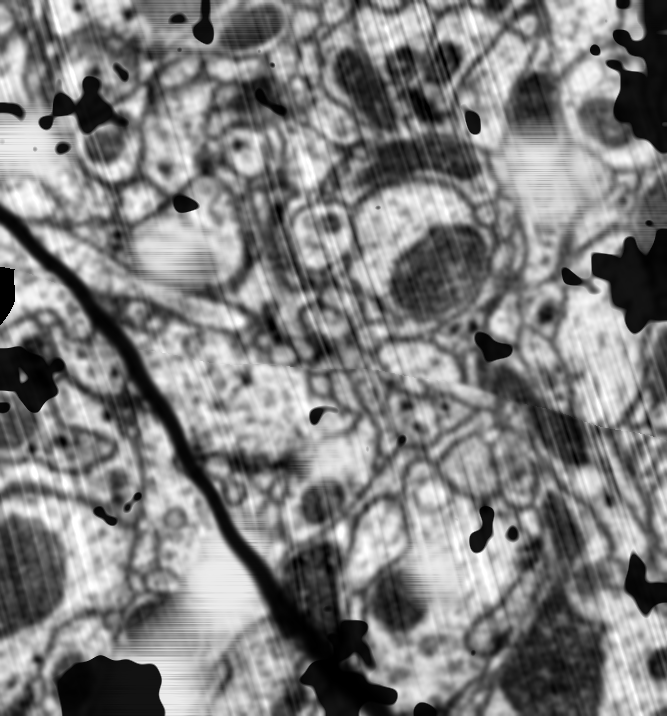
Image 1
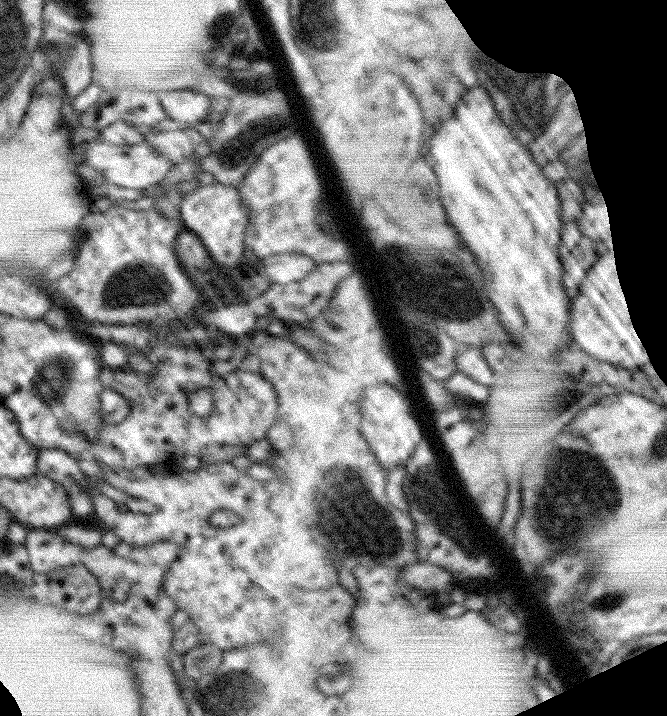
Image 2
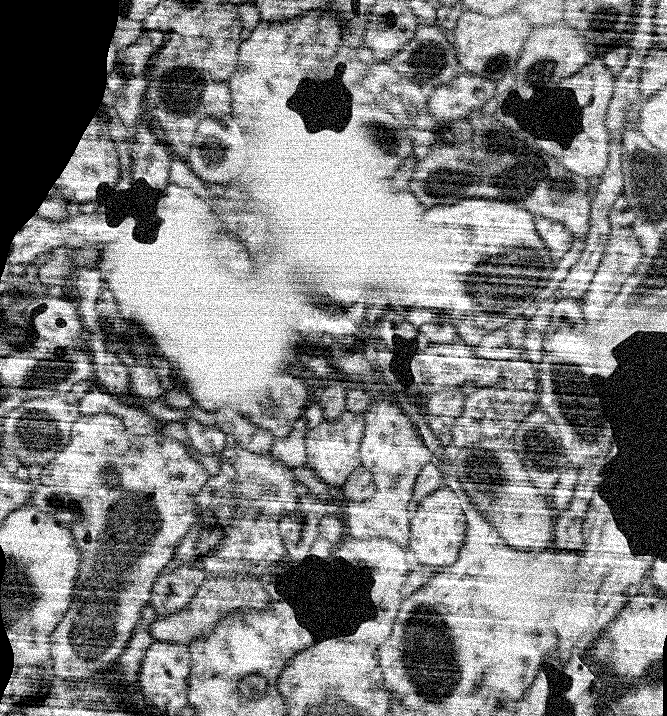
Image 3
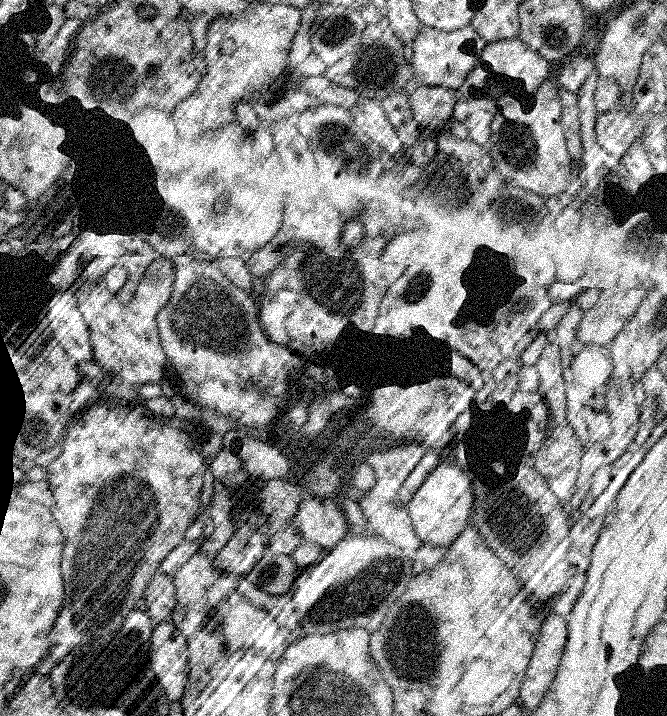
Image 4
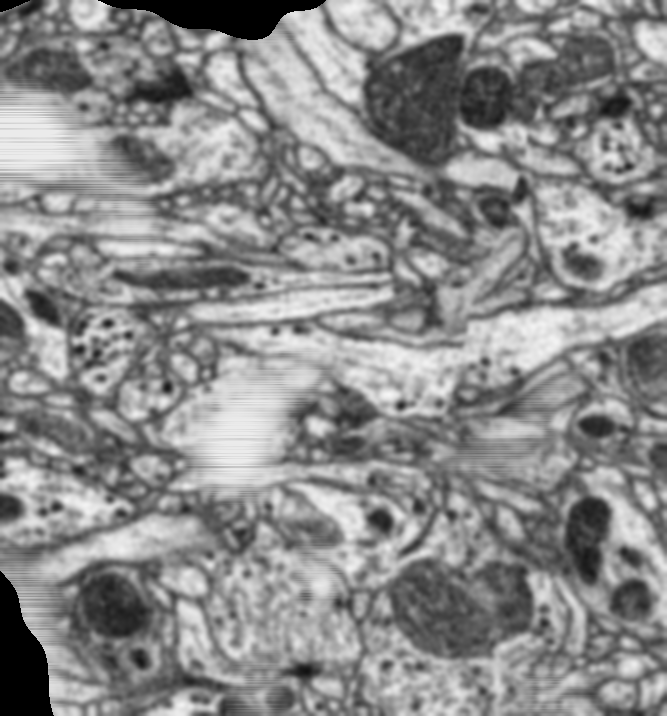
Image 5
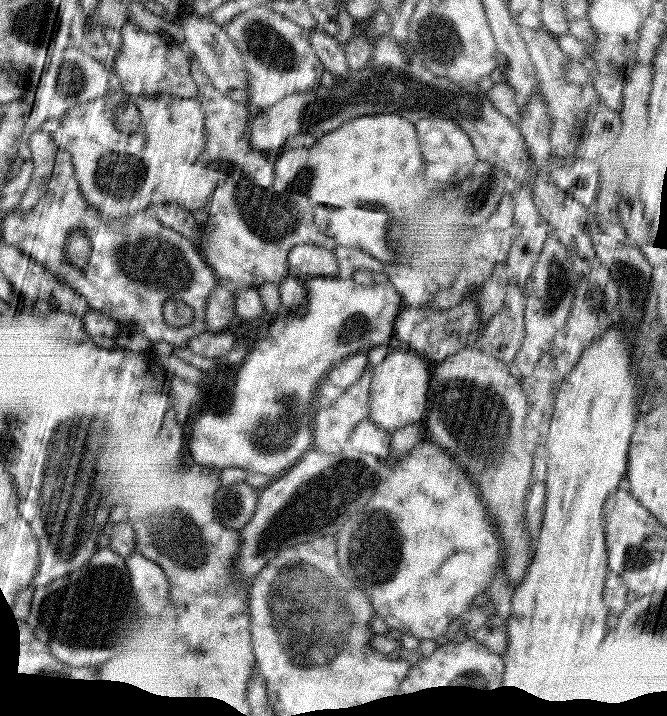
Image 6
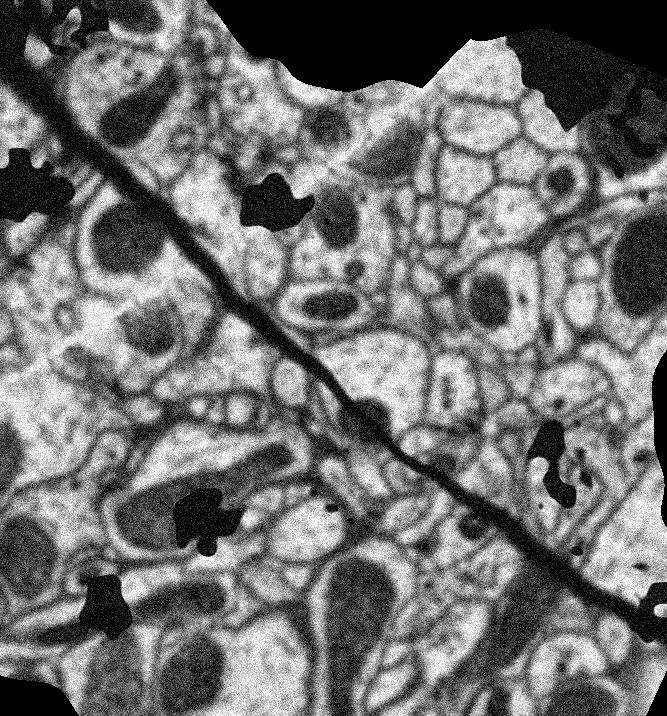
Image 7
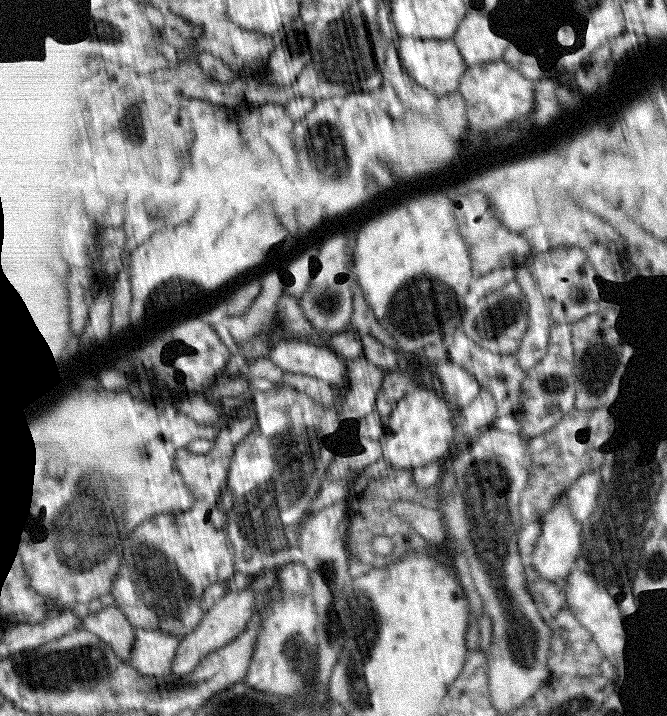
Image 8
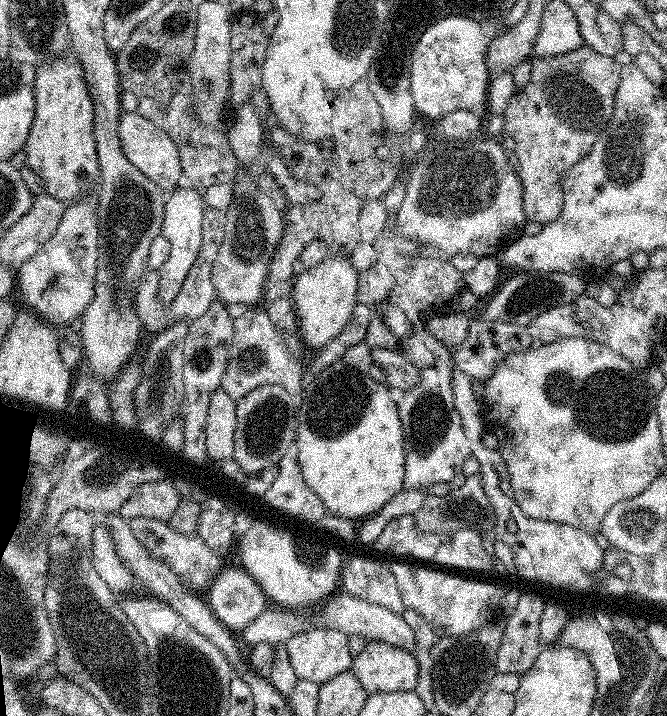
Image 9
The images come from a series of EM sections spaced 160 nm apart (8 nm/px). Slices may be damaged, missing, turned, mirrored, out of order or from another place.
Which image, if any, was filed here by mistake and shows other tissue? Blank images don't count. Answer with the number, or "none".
5

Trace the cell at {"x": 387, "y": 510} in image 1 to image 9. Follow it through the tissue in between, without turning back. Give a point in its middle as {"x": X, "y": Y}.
{"x": 324, "y": 297}

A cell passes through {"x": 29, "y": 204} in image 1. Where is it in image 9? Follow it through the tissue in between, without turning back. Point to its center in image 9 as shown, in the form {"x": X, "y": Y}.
{"x": 574, "y": 429}

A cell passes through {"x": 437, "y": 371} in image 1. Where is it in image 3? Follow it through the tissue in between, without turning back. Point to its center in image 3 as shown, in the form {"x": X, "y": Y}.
{"x": 444, "y": 367}

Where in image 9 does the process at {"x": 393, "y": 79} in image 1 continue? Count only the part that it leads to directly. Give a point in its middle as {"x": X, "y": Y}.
{"x": 382, "y": 667}

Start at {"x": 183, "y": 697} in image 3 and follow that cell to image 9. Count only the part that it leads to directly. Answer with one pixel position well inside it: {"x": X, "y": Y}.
{"x": 557, "y": 32}

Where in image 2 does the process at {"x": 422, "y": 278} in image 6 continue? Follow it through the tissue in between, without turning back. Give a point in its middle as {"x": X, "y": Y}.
{"x": 286, "y": 268}

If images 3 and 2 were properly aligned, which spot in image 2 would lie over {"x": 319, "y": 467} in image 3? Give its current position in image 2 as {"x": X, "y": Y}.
{"x": 239, "y": 448}

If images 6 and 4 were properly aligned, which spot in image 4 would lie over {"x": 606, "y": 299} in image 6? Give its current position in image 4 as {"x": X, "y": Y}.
{"x": 663, "y": 434}

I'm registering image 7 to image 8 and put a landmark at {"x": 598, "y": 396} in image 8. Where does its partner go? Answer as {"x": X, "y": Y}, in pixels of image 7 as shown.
{"x": 505, "y": 549}

